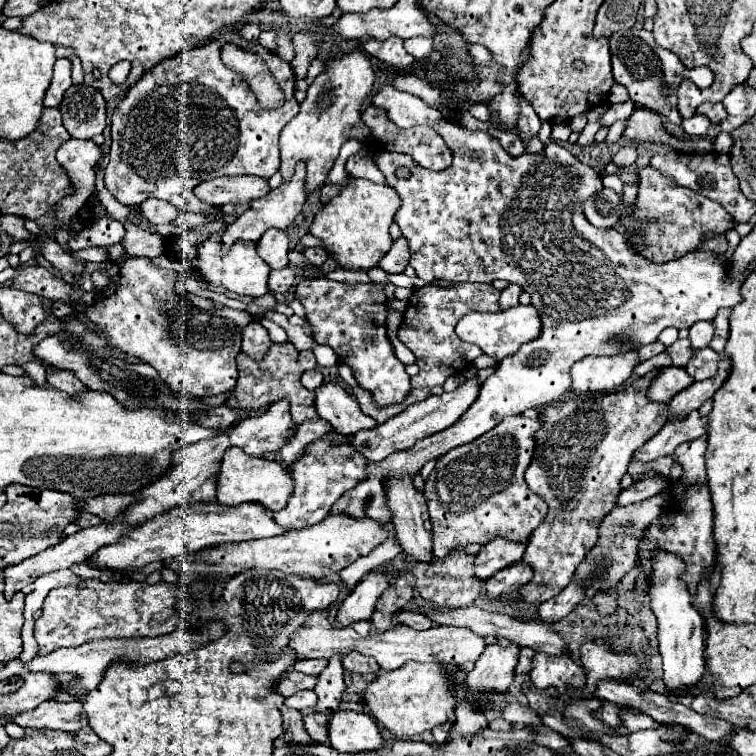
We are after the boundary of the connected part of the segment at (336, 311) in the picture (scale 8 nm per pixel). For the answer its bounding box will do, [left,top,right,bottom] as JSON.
[296,277,410,405]

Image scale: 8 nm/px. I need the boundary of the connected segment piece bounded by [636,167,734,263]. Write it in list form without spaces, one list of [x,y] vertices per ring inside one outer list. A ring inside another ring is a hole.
[[[644,167],[640,171],[636,217],[650,221],[644,229],[646,247],[638,249],[638,253],[656,263],[672,261],[672,259],[678,259],[678,257],[690,253],[692,249],[696,249],[700,245],[700,237],[706,231],[724,233],[734,227],[732,217],[728,217],[726,209],[720,203],[716,203],[696,191],[678,187],[672,179],[664,177],[662,173],[656,173],[652,167]]]

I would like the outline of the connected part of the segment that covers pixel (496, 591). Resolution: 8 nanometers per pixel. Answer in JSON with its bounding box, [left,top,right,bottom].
[486,561,534,599]

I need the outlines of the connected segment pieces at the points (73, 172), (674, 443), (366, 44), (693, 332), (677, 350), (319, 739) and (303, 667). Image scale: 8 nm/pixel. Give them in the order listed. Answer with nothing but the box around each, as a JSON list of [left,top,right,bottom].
[[56,139,100,223],[634,411,706,463],[362,37,414,69],[690,321,714,349],[666,339,692,367],[304,713,328,743],[294,659,328,675]]

